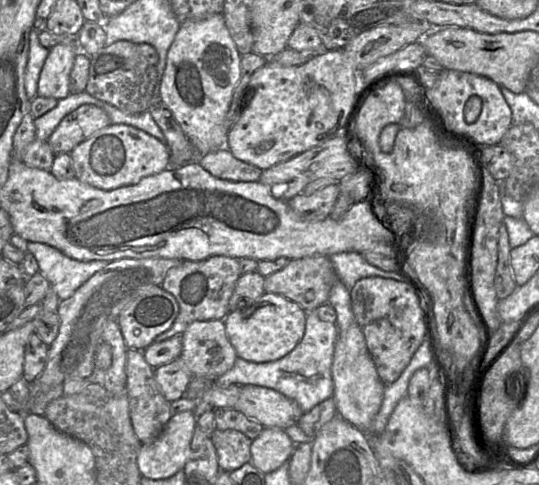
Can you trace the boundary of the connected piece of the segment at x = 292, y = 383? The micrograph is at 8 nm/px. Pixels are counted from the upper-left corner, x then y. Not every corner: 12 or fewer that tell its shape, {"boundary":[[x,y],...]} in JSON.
{"boundary":[[307,311],[278,360],[237,357],[215,386],[270,388],[303,413],[332,397],[339,329]]}

